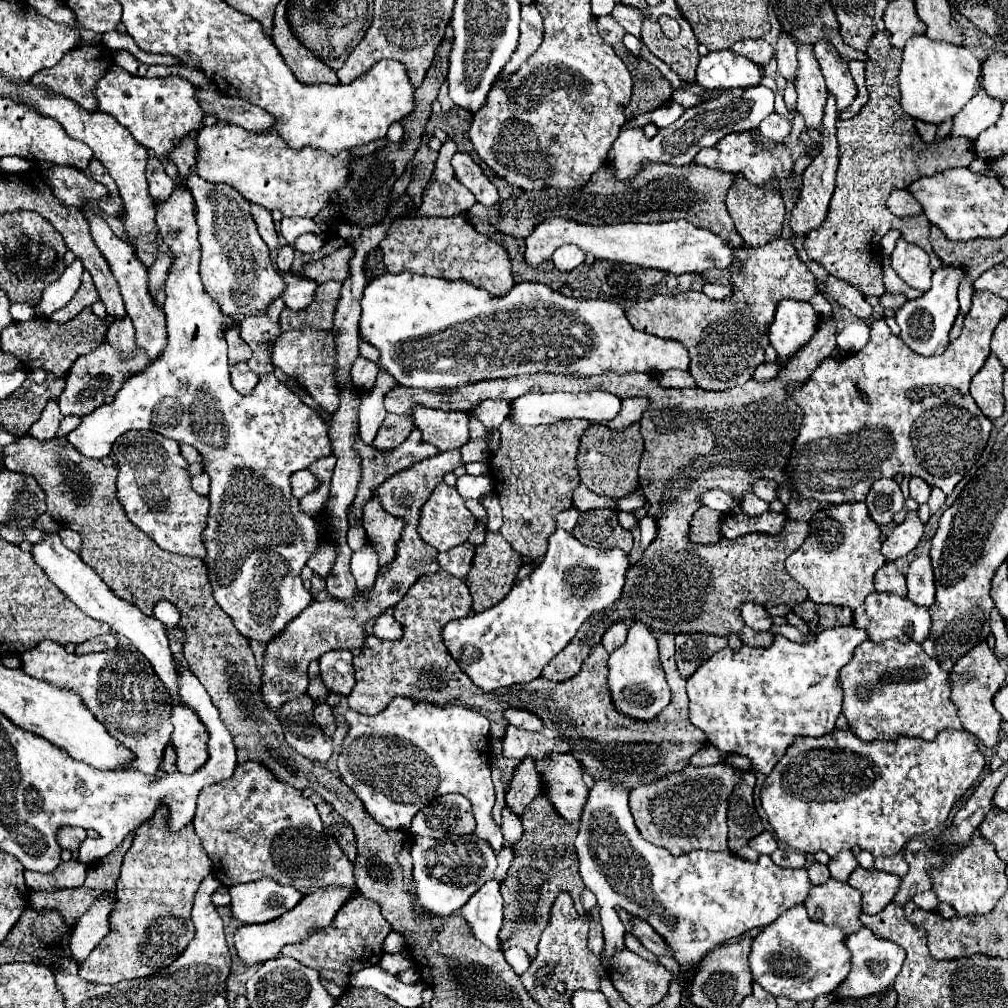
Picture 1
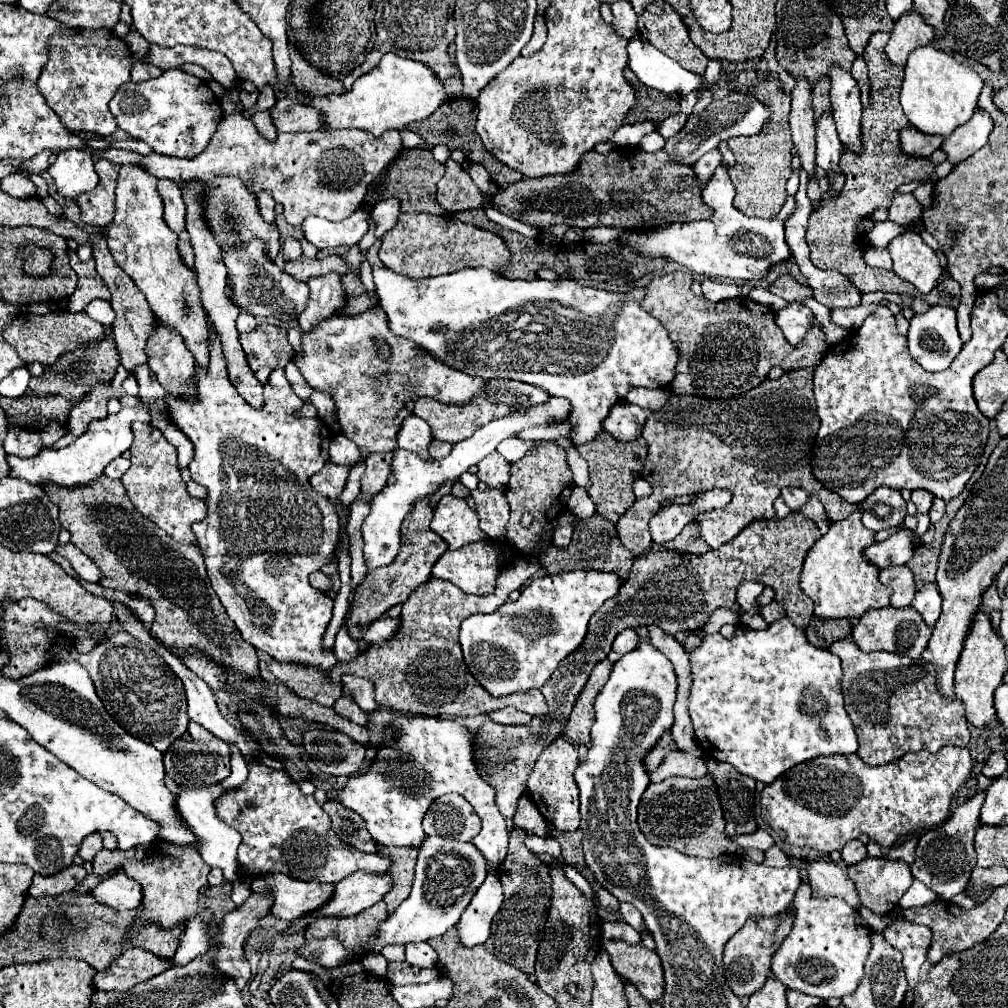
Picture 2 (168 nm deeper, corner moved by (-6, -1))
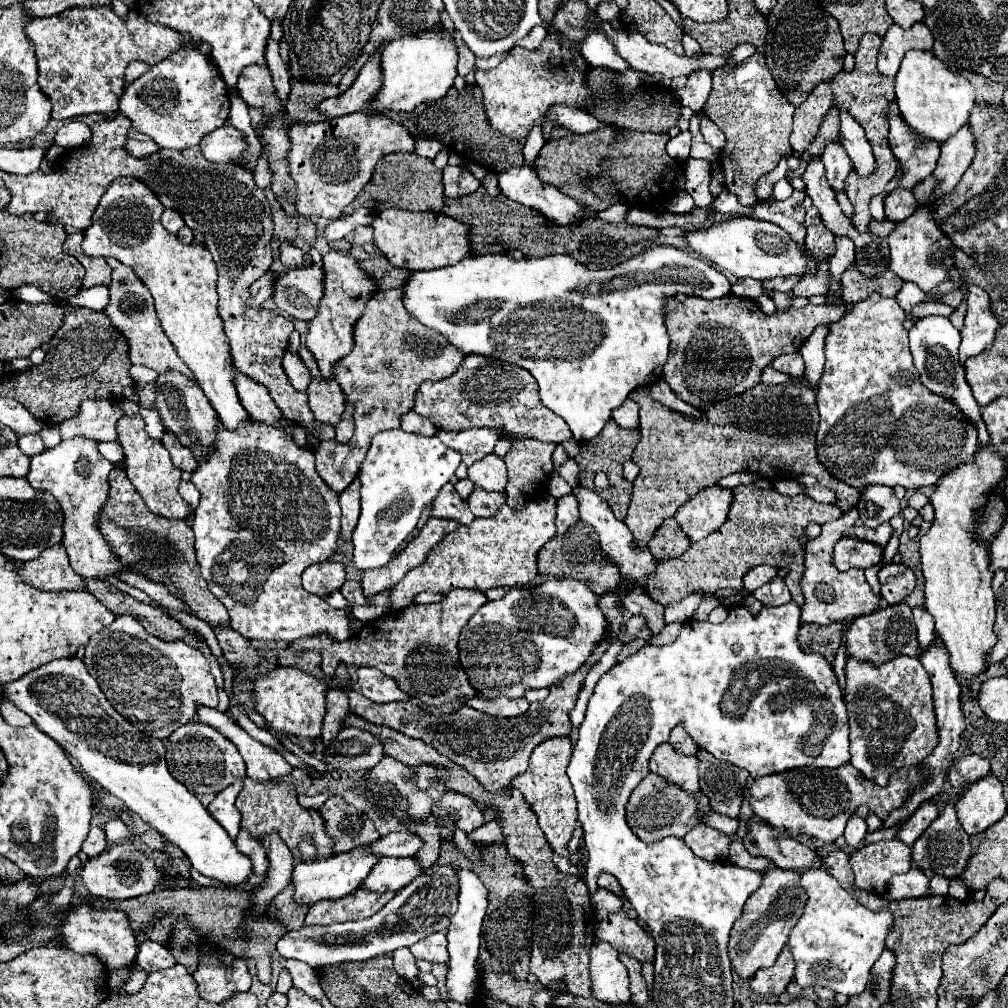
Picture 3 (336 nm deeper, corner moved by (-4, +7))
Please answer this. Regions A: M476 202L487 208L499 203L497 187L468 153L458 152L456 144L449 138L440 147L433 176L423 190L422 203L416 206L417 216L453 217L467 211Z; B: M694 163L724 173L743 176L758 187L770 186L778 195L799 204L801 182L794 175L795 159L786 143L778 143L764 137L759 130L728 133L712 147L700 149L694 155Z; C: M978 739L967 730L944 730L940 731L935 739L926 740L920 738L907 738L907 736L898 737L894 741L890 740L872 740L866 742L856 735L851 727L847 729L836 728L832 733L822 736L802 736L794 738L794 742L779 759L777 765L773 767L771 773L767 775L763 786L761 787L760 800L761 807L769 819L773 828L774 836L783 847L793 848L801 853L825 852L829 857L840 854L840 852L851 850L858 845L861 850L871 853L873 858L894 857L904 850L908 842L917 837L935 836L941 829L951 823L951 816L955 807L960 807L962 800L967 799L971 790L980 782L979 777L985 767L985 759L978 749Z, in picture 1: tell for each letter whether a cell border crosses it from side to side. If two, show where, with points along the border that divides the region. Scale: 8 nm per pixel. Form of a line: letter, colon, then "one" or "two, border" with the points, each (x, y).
A: two, border (457, 151), (453, 155), (452, 160), (454, 175), (477, 201)
B: one
C: one

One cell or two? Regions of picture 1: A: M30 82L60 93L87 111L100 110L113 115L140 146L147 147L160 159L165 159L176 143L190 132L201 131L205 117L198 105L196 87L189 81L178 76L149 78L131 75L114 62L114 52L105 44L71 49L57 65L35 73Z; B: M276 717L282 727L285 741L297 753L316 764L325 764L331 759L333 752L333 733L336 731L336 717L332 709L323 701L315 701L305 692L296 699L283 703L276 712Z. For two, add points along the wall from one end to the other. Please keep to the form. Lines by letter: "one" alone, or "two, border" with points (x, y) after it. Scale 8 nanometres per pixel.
A: two, border (114, 62), (93, 85), (93, 94), (98, 109)
B: two, border (317, 701), (314, 706), (313, 718), (319, 728), (330, 737)

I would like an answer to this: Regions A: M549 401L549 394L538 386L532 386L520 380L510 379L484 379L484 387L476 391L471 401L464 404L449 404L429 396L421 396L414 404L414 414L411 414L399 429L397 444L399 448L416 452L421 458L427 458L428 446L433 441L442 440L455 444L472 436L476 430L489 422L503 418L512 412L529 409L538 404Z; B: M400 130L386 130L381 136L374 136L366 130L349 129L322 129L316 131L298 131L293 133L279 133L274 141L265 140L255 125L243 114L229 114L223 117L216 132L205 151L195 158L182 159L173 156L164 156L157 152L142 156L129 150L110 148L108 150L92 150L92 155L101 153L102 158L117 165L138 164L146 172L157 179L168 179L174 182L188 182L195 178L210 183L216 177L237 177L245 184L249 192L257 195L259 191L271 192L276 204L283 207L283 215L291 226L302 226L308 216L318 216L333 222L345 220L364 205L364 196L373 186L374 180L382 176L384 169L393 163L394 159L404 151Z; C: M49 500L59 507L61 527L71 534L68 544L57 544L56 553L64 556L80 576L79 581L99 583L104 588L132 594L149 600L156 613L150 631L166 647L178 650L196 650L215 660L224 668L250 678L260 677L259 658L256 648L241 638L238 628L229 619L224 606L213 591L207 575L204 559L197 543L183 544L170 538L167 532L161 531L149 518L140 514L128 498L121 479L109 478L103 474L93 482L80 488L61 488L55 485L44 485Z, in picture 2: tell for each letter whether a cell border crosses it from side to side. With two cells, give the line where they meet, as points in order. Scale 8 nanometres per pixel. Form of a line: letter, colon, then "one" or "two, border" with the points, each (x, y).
A: two, border (414, 414), (418, 415), (429, 426), (434, 438)
B: one
C: two, border (70, 543), (84, 553), (100, 569), (101, 577), (98, 582)

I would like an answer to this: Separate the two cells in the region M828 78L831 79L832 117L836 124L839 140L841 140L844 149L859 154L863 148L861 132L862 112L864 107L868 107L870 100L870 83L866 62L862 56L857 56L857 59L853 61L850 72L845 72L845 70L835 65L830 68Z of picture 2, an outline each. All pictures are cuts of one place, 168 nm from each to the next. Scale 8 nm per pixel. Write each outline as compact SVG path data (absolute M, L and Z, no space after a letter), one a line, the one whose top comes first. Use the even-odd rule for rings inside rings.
M857 56L850 68L850 74L853 76L857 87L861 91L861 104L863 107L868 107L870 100L870 83L868 78L868 69L866 62L862 56Z
M838 66L830 68L832 117L836 124L839 140L844 149L852 153L862 152L861 121L864 107L861 91L850 72Z

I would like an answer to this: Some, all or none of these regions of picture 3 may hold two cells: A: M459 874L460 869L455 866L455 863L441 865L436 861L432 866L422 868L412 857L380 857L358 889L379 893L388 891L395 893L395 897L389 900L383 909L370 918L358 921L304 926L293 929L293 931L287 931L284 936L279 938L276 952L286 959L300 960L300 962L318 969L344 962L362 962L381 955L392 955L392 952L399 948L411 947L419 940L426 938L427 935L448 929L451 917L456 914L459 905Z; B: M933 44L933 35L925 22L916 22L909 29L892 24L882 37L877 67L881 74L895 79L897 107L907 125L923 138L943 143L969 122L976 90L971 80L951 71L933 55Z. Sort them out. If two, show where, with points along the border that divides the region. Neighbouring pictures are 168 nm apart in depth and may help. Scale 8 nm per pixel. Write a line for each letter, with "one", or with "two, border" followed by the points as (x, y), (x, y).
A: two, border (423, 868), (413, 879), (395, 893)
B: two, border (931, 50), (910, 49), (901, 58), (895, 78)

